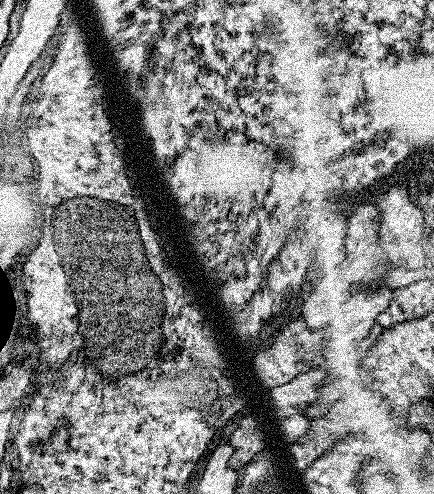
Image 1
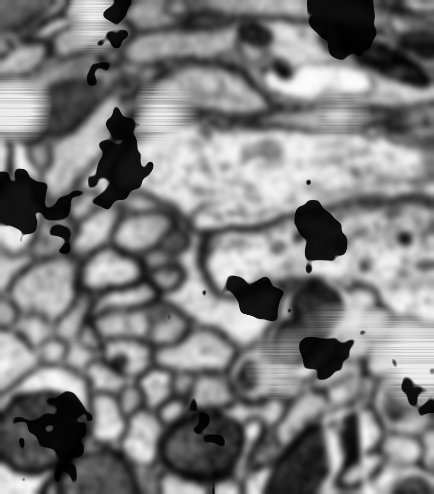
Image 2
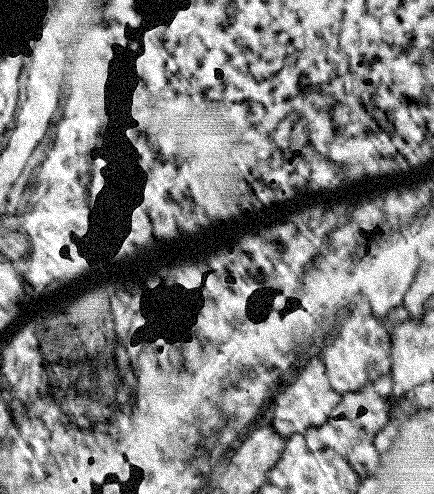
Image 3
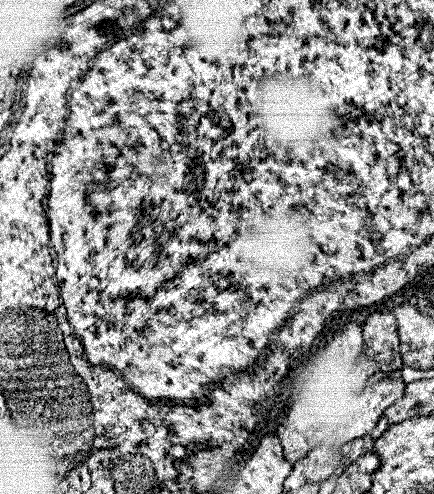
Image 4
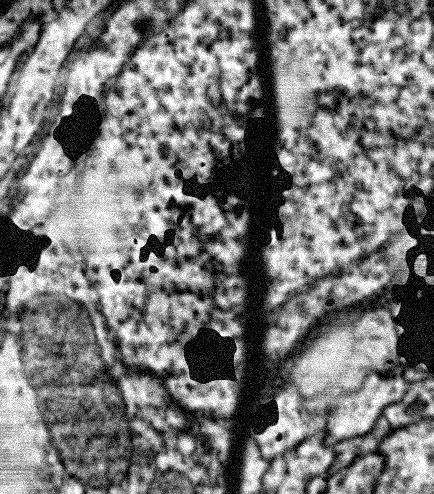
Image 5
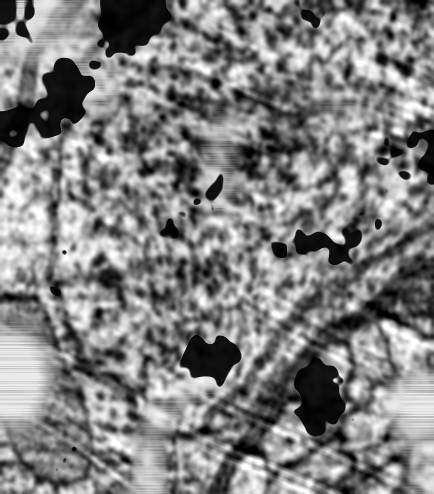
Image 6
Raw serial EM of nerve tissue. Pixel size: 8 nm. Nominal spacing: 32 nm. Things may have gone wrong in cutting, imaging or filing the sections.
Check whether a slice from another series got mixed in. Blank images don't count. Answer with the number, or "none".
2

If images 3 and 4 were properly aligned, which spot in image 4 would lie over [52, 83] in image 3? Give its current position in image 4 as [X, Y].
[4, 97]

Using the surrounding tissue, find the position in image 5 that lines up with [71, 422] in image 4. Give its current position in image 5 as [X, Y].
[108, 430]

